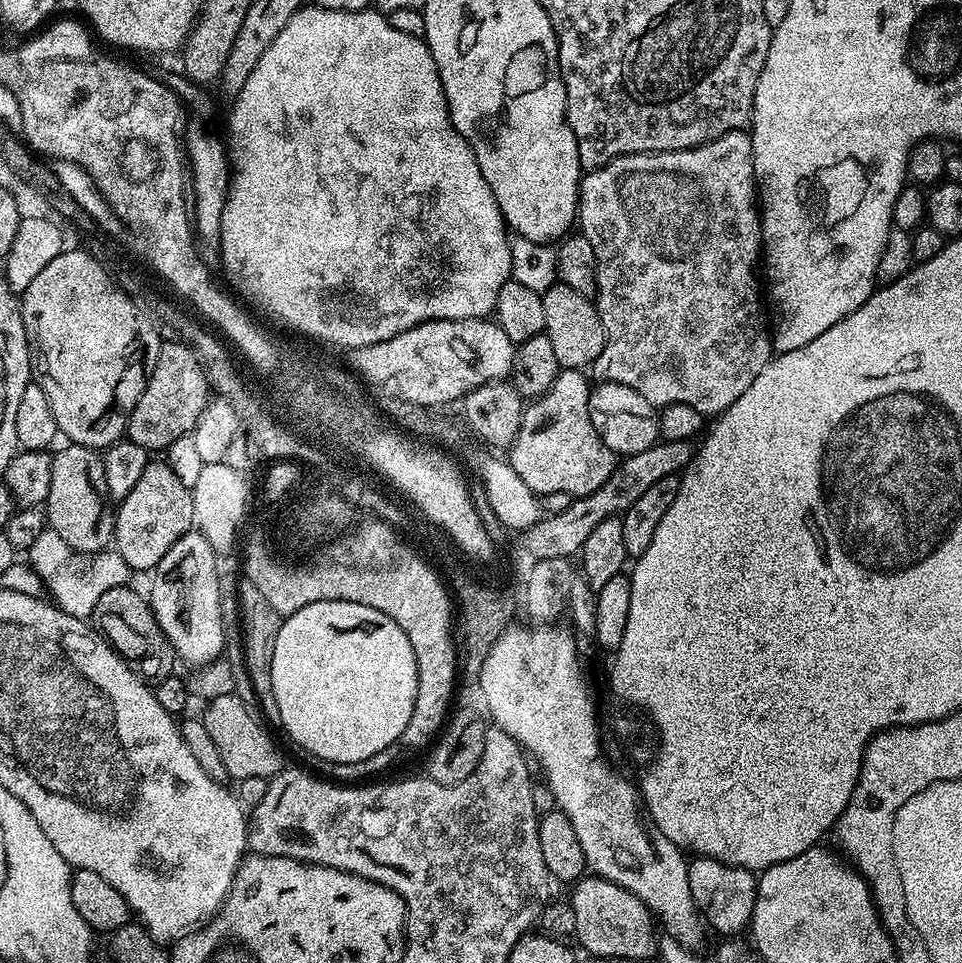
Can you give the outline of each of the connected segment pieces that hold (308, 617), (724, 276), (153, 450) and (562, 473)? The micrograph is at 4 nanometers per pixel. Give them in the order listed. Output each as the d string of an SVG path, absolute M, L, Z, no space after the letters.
M323 600L310 606L302 606L294 614L283 617L281 629L274 641L274 658L270 666L270 678L274 686L274 702L278 702L280 715L279 727L288 731L288 736L300 748L305 748L312 756L324 760L328 764L349 764L362 762L382 750L392 748L403 737L406 722L410 722L410 714L414 714L414 702L418 694L418 666L414 658L414 646L410 646L410 638L398 630L398 622L390 622L386 614L374 610L370 606L362 606L358 602L342 602L341 600Z
M747 131L727 132L718 139L697 148L681 152L639 152L629 156L616 156L608 164L593 168L580 181L580 207L578 209L579 231L594 246L596 259L596 294L594 303L604 327L604 349L591 366L590 372L597 381L630 386L638 390L646 402L659 410L671 404L694 406L706 418L715 418L738 402L742 394L768 363L774 349L770 324L764 321L766 304L762 299L762 284L756 281L758 265L762 260L760 239L760 214L758 211L758 185L752 165L752 138Z
M179 342L161 343L158 358L152 363L148 373L146 390L142 390L142 398L138 398L138 402L128 419L127 439L133 440L135 444L142 446L150 454L163 453L178 438L189 435L193 431L204 409L210 404L208 392L210 392L210 385L207 374L201 368L195 353L187 345Z
M561 370L550 391L525 407L522 426L507 449L506 459L512 465L512 472L541 497L555 491L572 498L588 496L616 469L618 457L602 442L588 413L587 379L583 371Z

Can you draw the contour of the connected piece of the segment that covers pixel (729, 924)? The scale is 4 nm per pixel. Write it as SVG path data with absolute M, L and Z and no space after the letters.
M696 856L689 863L688 877L690 878L690 894L694 898L699 915L706 921L707 927L716 932L721 932L721 937L732 938L749 927L756 905L756 886L758 883L757 873L749 872L746 868L735 868L729 864L723 864L709 856Z

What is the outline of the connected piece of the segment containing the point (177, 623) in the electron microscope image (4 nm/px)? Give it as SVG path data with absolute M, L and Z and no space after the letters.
M189 530L170 546L162 562L158 562L150 576L152 589L146 592L154 618L158 626L162 626L162 634L166 634L177 657L191 666L203 666L221 659L226 648L224 604L220 601L220 572L216 569L216 560L217 553L203 534Z

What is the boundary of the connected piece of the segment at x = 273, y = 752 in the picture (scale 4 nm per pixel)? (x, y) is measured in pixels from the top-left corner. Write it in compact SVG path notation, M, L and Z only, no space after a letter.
M236 695L223 696L207 701L208 708L202 713L206 731L222 757L222 766L226 766L229 777L233 781L242 778L271 778L278 775L285 767L286 761L280 757L269 729L251 717L249 705L244 704Z

